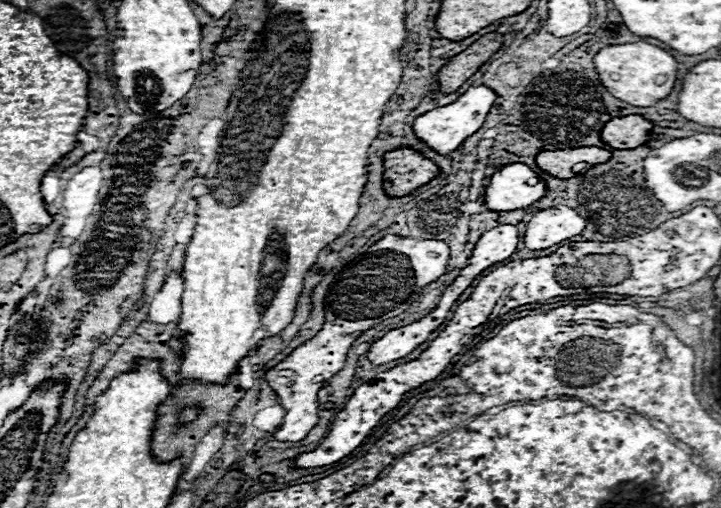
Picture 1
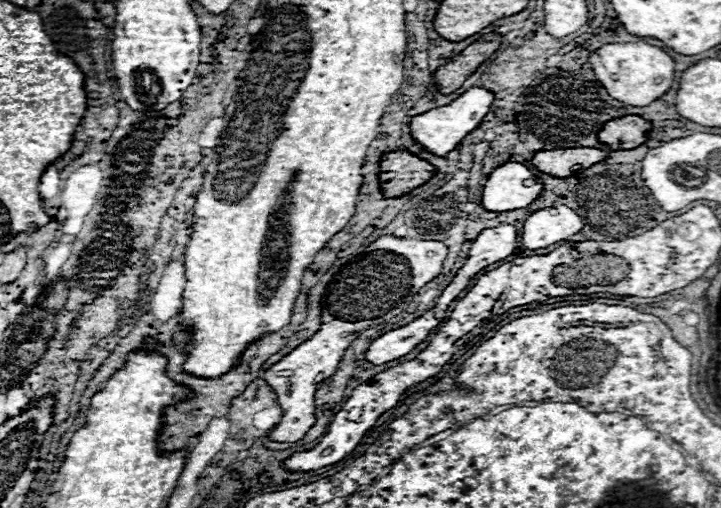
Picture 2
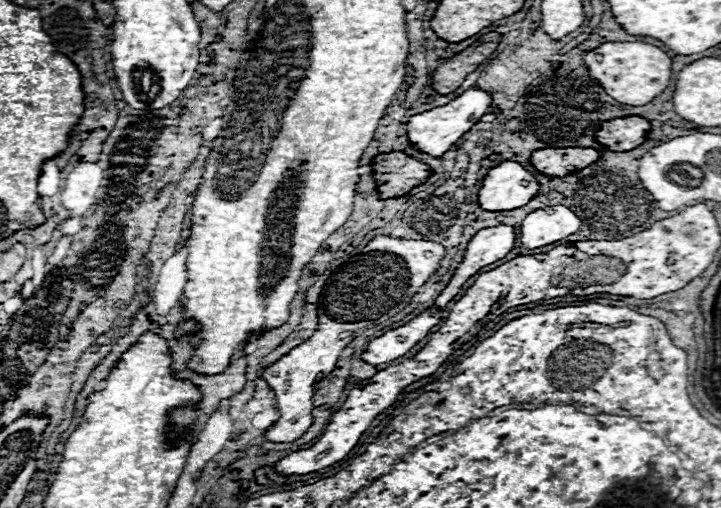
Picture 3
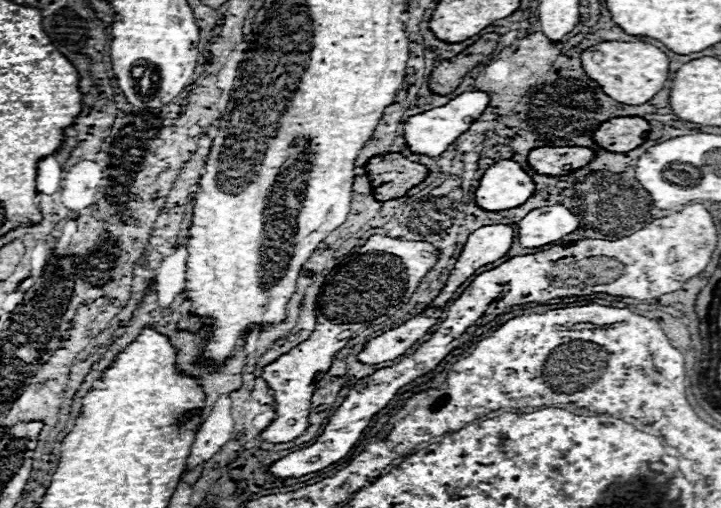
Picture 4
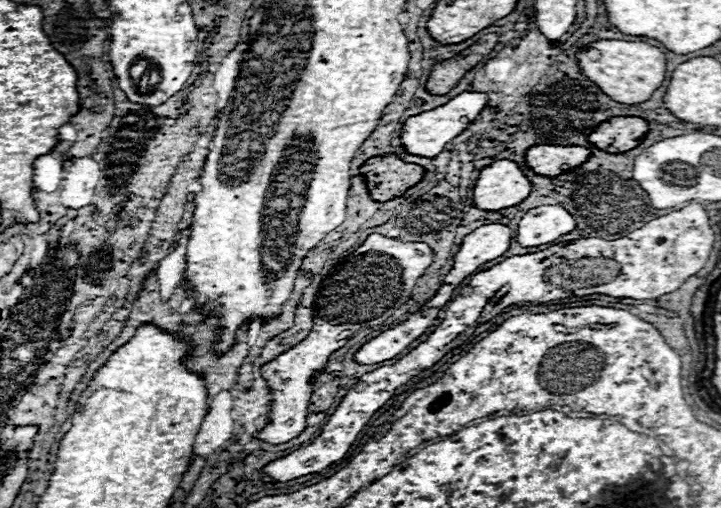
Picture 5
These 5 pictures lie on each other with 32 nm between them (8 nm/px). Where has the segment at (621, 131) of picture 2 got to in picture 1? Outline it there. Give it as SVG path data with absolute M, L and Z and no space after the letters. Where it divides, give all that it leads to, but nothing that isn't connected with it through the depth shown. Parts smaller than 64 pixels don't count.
M642 116L612 118L610 122L606 122L600 138L612 150L626 150L646 144L650 140L650 132L652 132L652 122L644 120Z

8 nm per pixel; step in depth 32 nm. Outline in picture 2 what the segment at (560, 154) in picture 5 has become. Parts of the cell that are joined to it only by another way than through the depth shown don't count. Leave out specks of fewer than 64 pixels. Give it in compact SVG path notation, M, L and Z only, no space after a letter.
M556 148L556 150L538 150L532 158L532 164L550 176L566 178L572 174L572 166L580 164L582 168L602 162L606 158L604 150L598 148Z

